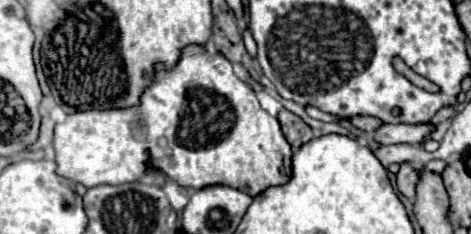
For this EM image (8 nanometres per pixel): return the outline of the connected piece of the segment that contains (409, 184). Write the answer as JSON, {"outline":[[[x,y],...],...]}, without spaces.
{"outline":[[[401,164],[401,170],[397,172],[397,190],[413,200],[415,198],[415,184],[417,184],[417,170],[411,164]]]}

